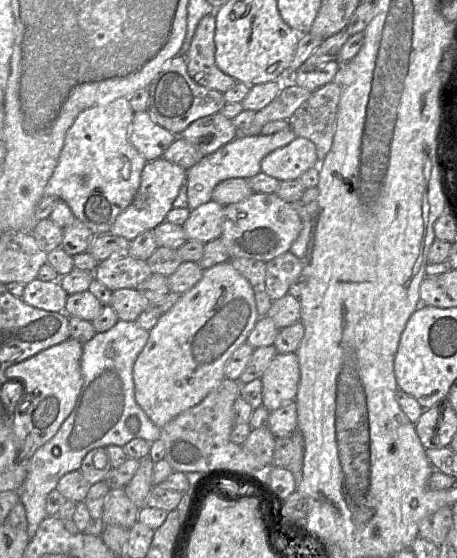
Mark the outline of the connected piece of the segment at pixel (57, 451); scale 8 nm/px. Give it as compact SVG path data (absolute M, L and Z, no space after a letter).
M136 321L118 322L109 330L97 333L83 344L83 354L80 360L83 385L76 404L59 428L58 432L43 446L38 448L27 461L27 476L18 490L20 501L25 507L27 517L27 533L30 539L34 537L39 524L48 516L46 499L54 490L62 476L72 471L79 471L81 464L93 449L110 445L125 446L133 439L144 439L149 443L160 439L161 428L156 426L135 400L133 366L144 348L149 337L149 331L139 326Z

